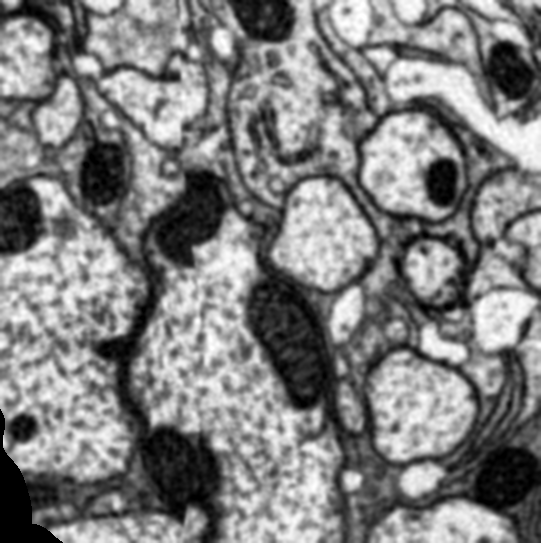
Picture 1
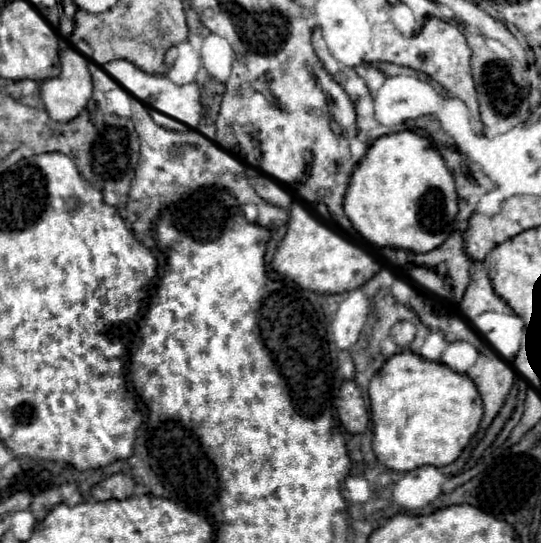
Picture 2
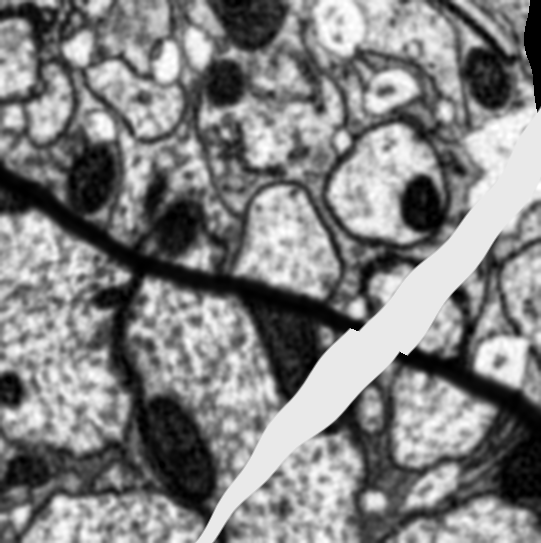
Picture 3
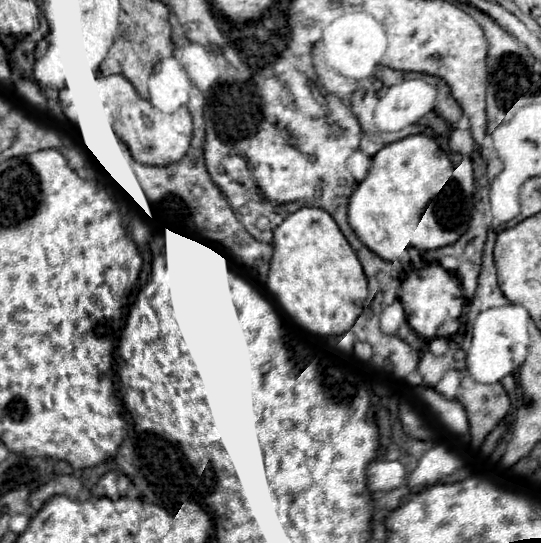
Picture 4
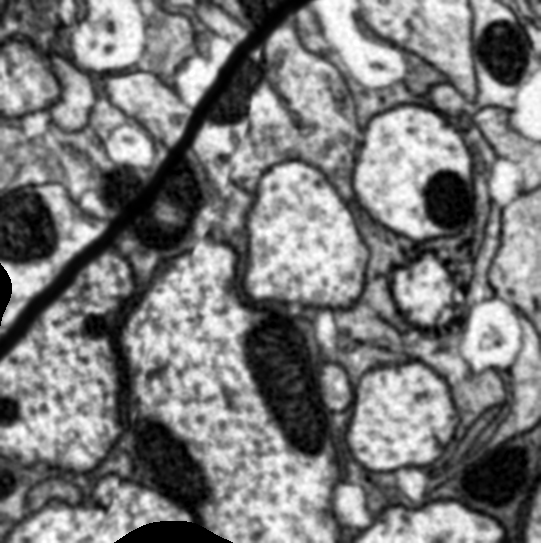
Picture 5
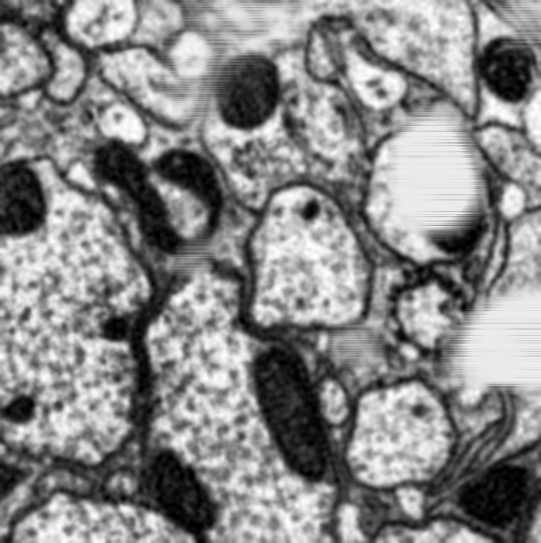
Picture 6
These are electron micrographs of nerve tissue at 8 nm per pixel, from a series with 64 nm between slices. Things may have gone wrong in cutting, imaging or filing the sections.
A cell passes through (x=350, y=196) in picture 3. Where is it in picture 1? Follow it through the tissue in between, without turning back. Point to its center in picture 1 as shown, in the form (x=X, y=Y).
(x=410, y=166)

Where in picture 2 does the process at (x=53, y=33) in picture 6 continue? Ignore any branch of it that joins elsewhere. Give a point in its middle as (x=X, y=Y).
(x=65, y=96)

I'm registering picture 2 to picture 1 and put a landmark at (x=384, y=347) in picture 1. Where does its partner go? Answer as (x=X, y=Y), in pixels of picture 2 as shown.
(x=392, y=349)

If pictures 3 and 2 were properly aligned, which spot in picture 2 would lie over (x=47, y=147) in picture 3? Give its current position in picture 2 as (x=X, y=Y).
(x=68, y=120)

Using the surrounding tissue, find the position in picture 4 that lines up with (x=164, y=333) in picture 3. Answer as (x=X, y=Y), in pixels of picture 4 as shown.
(x=150, y=378)

